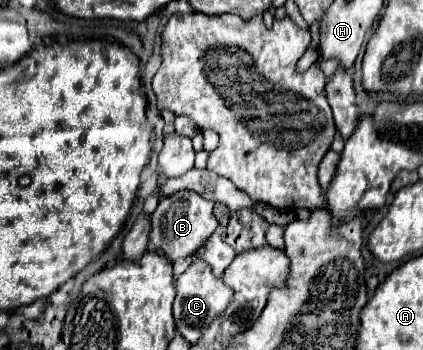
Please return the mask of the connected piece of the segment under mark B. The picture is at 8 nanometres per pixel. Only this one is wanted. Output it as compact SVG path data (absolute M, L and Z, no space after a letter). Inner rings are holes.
M173 194L159 202L157 210L151 214L151 234L149 242L157 252L163 252L171 262L177 258L187 258L197 252L205 240L215 232L219 222L213 216L213 202L201 198L199 194ZM207 202L207 210L203 210ZM211 206L211 210L209 210Z

